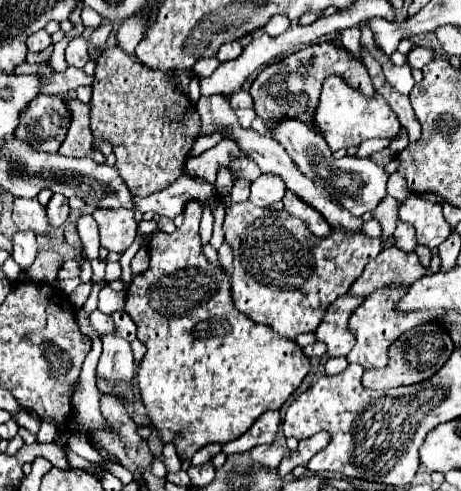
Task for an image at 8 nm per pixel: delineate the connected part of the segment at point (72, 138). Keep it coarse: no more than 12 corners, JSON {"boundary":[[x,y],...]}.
{"boundary":[[68,100],[72,124],[60,154],[88,156],[98,164],[106,157],[92,149],[88,104]]}

